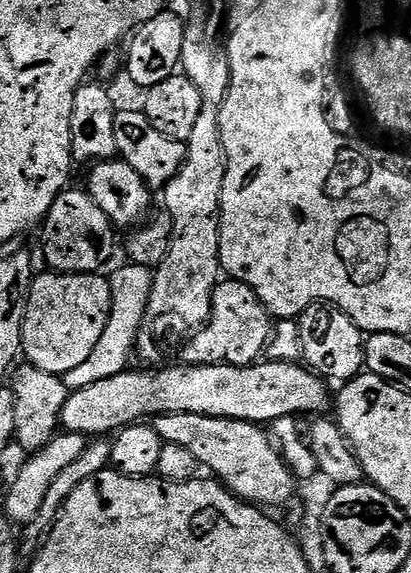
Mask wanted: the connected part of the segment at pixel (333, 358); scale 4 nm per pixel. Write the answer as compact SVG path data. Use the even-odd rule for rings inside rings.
M315 302L299 313L297 321L301 328L303 362L320 378L330 380L332 383L335 381L339 382L338 384L346 384L364 373L365 335L357 328L357 324L353 324L353 320L346 312L325 302Z

